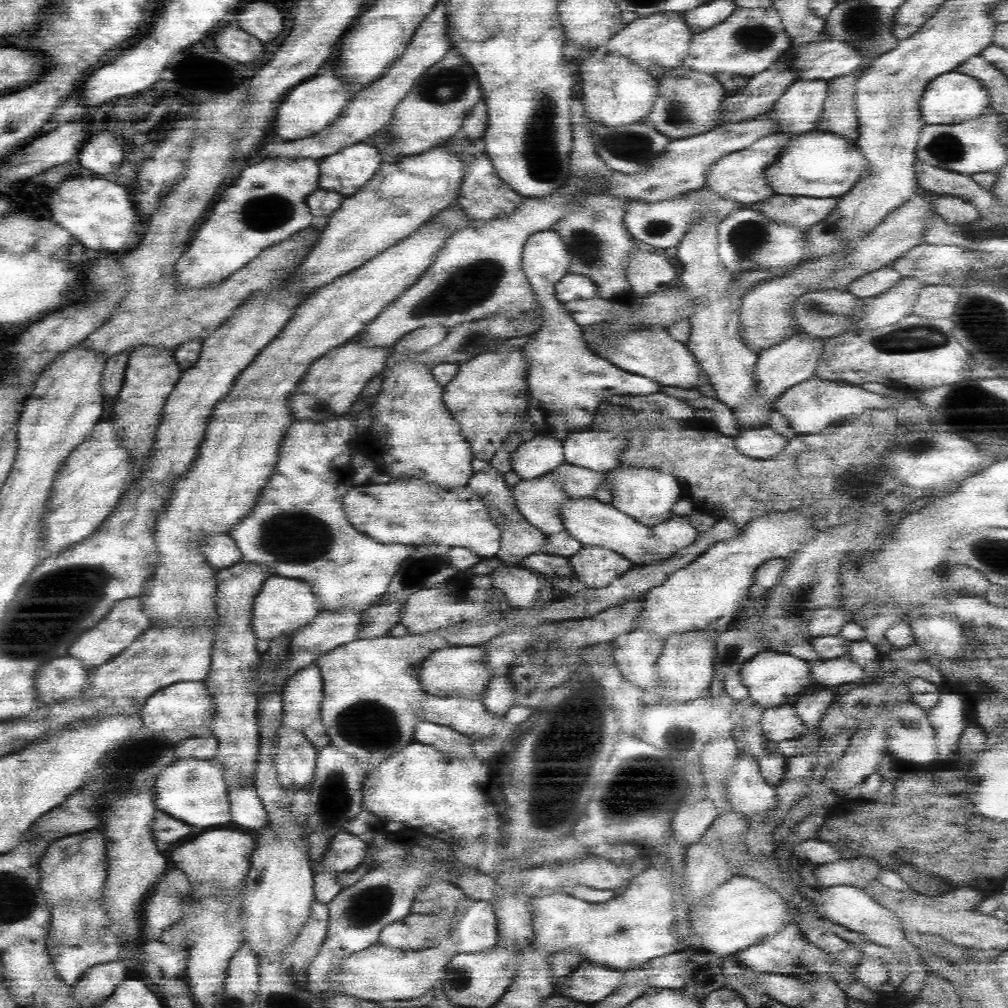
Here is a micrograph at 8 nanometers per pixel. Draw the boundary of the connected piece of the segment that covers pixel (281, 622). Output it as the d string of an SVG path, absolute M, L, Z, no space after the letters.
M272 574L266 580L266 584L260 588L260 592L254 596L252 630L258 640L272 640L282 632L294 632L294 628L306 626L308 622L314 620L314 616L320 612L314 606L316 606L316 598L306 582Z

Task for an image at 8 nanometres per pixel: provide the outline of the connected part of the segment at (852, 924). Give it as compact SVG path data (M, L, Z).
M840 884L840 886L830 886L830 888L822 888L822 908L826 910L826 916L832 918L836 924L860 932L866 938L866 944L876 944L876 950L884 950L888 944L886 940L894 940L892 948L900 948L904 942L904 930L902 924L898 920L896 914L892 914L888 908L884 908L882 904L878 904L876 900L872 900L872 896L866 896L866 892L858 886L848 886L848 884Z

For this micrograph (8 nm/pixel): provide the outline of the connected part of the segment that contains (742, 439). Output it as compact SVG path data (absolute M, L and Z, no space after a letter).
M762 430L762 432L740 432L734 436L734 444L742 456L748 456L750 460L768 460L782 452L788 446L788 438L784 434L778 434L774 430Z

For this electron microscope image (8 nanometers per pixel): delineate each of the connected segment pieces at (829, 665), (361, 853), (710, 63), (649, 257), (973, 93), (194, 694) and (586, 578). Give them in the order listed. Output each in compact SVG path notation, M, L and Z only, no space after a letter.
M834 658L824 662L810 662L812 676L820 688L838 688L848 682L862 682L868 678L868 670L852 660Z
M344 830L332 838L324 864L332 870L342 870L342 872L352 870L352 868L356 870L356 866L360 866L360 862L366 858L368 848L370 848L368 838L360 838Z
M736 8L722 24L702 30L690 44L690 54L684 58L682 68L692 68L714 76L716 72L756 76L770 70L778 58L792 48L790 36L786 34L778 10L774 8Z
M636 252L628 260L628 282L634 290L634 294L646 298L650 294L658 294L658 290L666 284L674 284L680 274L680 268L676 268L670 260L662 258L660 254L646 254Z
M946 72L930 80L930 84L926 84L922 96L918 98L918 114L924 126L958 124L972 116L978 116L986 108L992 108L990 102L992 98L988 96L988 92L982 88L982 84L976 78L968 74L960 74L960 72Z
M180 682L180 684L170 684L164 690L152 694L146 704L142 706L142 720L144 726L150 728L150 732L168 732L176 728L192 728L196 738L206 738L212 734L212 716L216 710L216 700L204 686L204 682Z
M584 546L568 560L574 568L574 576L586 588L592 588L592 590L610 586L618 576L626 574L636 566L632 560L618 554L616 550L600 548L600 546Z

